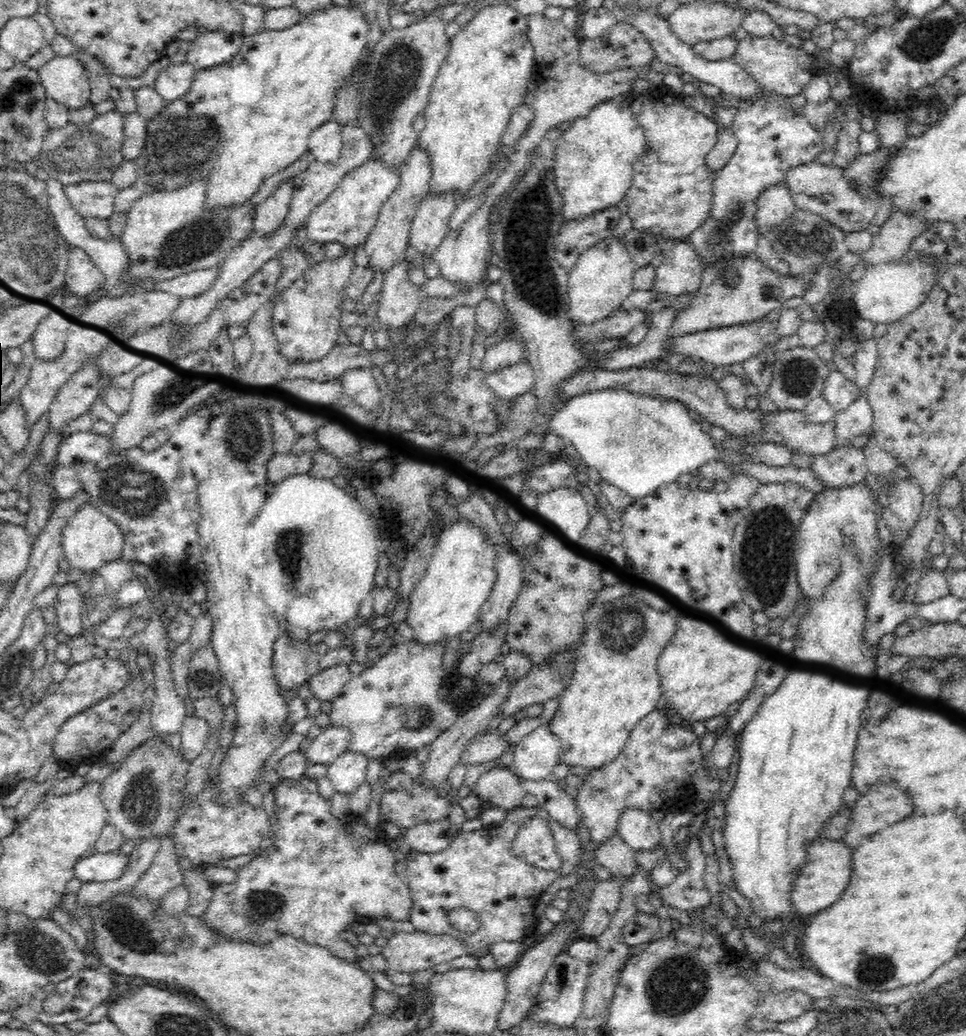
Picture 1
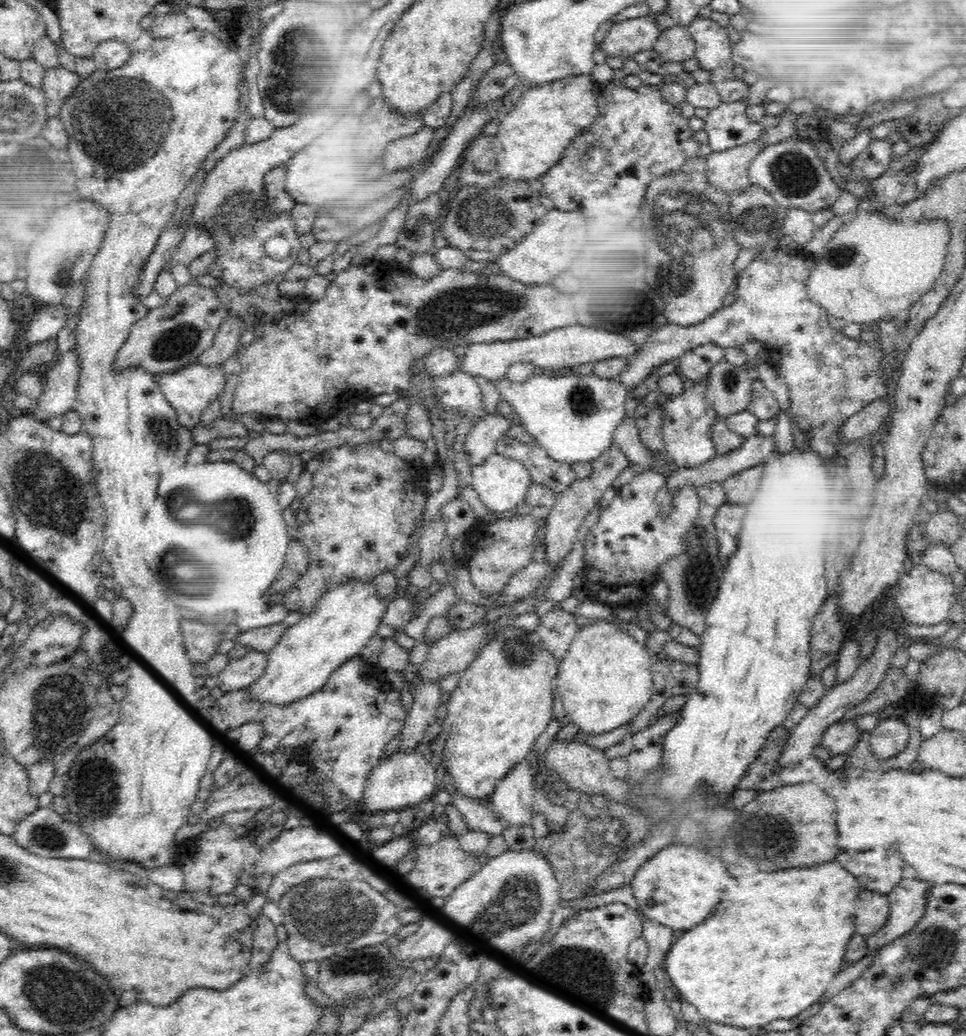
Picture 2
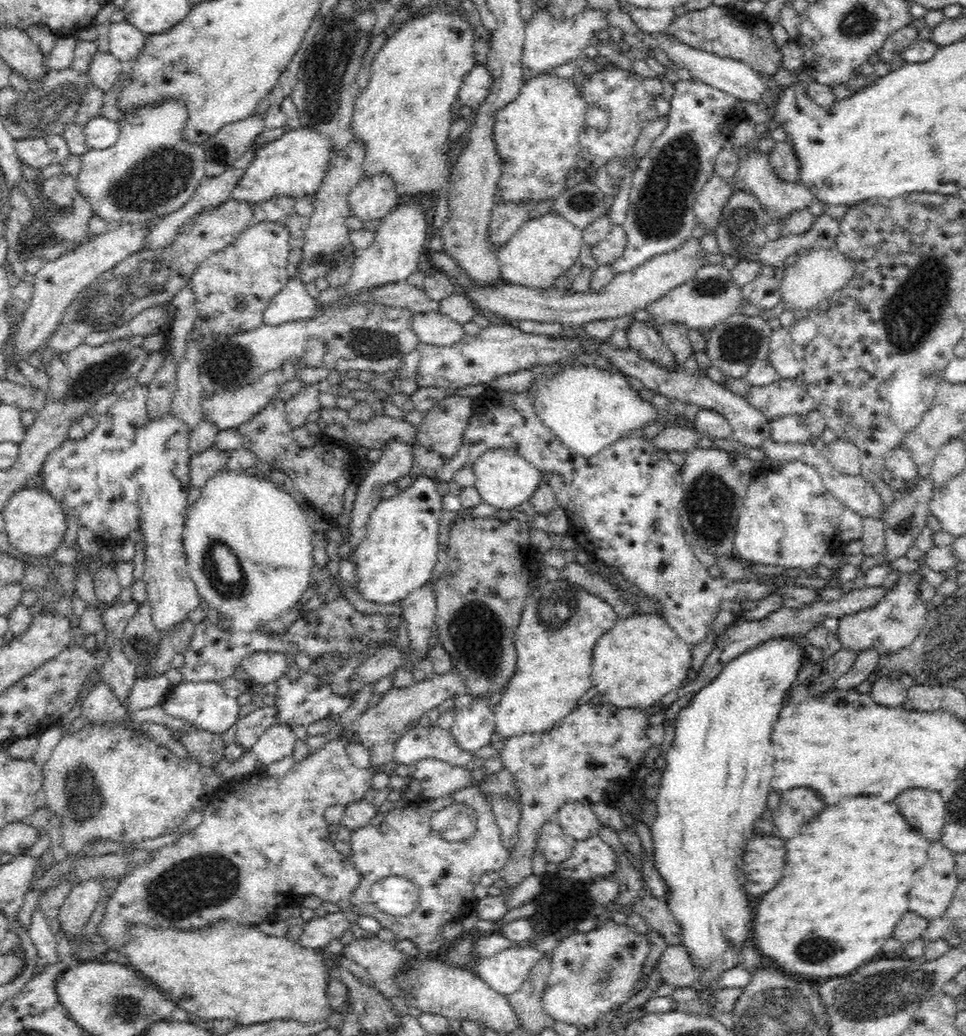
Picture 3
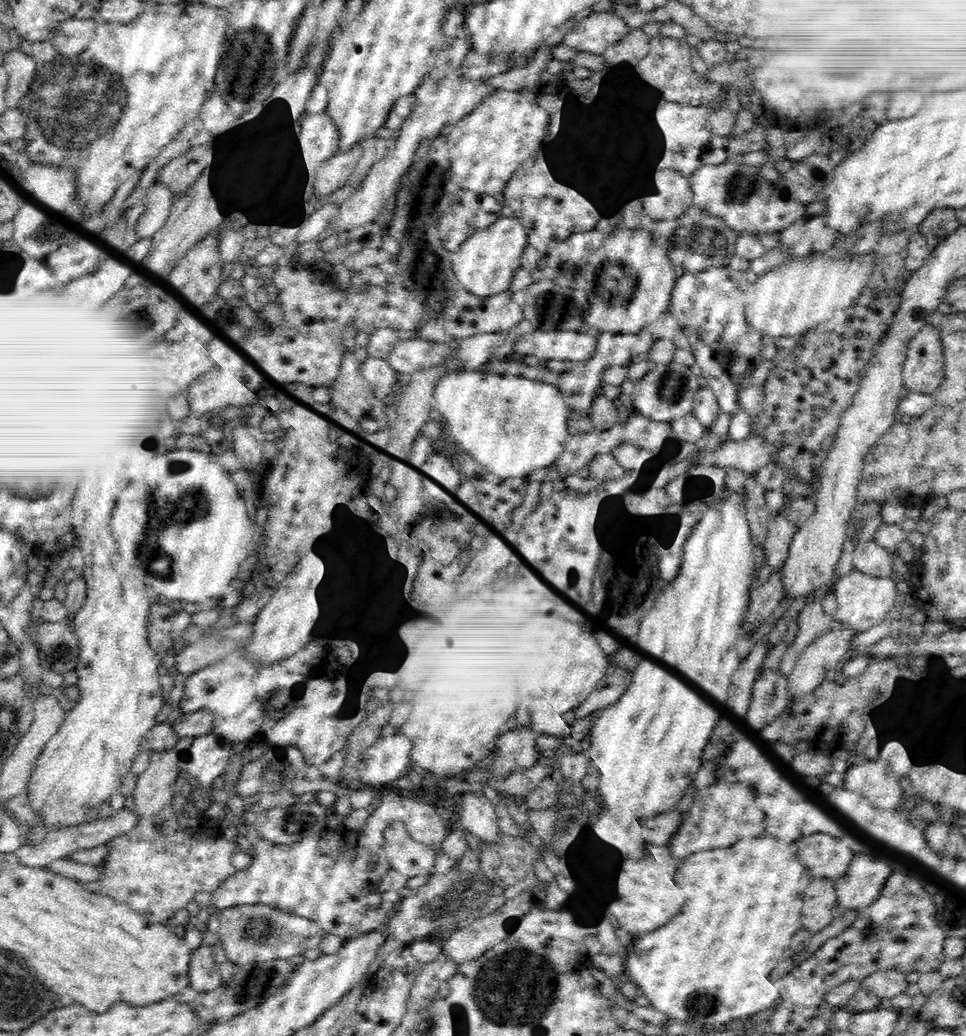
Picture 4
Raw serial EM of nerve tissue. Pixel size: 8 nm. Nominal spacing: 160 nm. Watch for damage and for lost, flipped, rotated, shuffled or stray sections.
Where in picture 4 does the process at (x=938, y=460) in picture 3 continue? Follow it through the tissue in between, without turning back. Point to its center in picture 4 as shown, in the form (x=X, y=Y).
(x=869, y=559)

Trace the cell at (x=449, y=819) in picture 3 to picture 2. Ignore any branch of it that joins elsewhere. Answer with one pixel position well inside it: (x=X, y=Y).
(x=441, y=867)

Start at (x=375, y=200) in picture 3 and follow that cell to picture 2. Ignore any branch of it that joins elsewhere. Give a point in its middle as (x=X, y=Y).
(x=402, y=154)

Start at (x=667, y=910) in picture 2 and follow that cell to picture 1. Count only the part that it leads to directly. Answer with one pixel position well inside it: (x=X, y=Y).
(x=823, y=879)

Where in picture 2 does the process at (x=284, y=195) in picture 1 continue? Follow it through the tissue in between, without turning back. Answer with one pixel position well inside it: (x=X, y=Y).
(x=195, y=241)

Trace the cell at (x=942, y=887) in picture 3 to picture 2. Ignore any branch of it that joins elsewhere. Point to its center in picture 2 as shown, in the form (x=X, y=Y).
(x=873, y=909)

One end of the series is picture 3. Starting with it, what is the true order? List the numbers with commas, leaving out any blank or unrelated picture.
3, 1, 4, 2

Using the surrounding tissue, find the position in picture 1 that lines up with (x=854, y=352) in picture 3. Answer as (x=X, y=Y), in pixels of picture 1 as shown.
(x=913, y=382)

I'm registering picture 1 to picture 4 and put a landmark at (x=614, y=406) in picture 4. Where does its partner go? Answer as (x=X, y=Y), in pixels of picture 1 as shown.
(x=740, y=402)

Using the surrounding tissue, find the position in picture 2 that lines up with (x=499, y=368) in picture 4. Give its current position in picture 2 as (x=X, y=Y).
(x=557, y=368)

